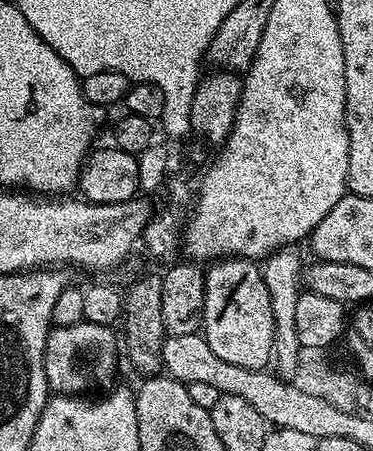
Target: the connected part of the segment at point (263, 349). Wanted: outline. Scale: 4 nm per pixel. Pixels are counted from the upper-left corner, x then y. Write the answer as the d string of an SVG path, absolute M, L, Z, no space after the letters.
M224 257L206 268L201 334L221 361L230 361L232 365L241 365L250 371L266 368L267 362L272 362L271 342L275 336L273 309L269 305L269 289L265 289L258 262Z

